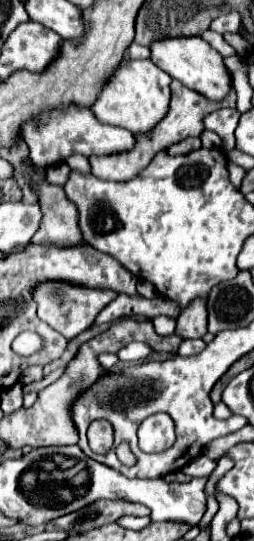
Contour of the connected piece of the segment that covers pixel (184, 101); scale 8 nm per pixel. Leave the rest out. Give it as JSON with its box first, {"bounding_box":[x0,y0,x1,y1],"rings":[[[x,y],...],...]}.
{"bounding_box":[89,79,237,181],"rings":[[[175,79],[171,81],[171,103],[169,103],[169,111],[167,115],[147,133],[139,133],[135,135],[135,147],[129,149],[129,151],[121,151],[121,153],[113,153],[113,155],[91,155],[89,157],[89,163],[91,163],[91,173],[95,173],[99,179],[105,179],[105,181],[129,181],[131,177],[137,177],[139,171],[143,171],[149,161],[155,157],[155,153],[159,149],[167,149],[169,145],[175,145],[187,137],[199,137],[203,131],[205,131],[205,125],[203,125],[203,119],[213,113],[213,111],[219,111],[223,107],[235,107],[235,101],[237,101],[237,95],[235,95],[235,89],[229,91],[229,95],[221,101],[211,101],[207,99],[205,95],[177,83]]]}

